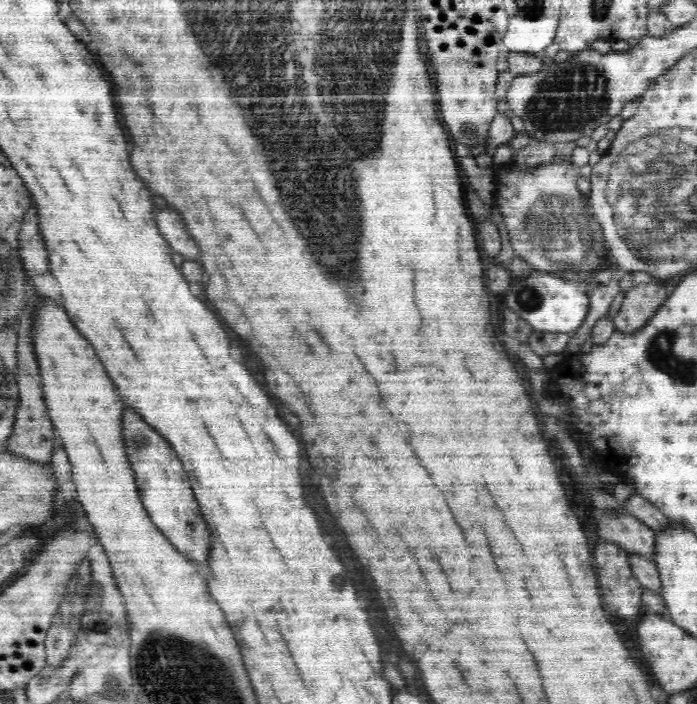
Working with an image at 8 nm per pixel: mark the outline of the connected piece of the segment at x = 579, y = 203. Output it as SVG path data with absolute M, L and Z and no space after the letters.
M554 157L550 162L543 164L535 169L520 169L514 164L500 165L493 168L493 180L495 191L493 194L498 212L502 215L502 220L510 244L513 248L513 254L517 258L525 260L533 266L535 271L552 272L557 276L565 278L586 277L590 282L590 288L594 284L608 284L613 277L613 271L609 268L599 269L602 265L602 258L608 255L603 241L596 240L593 244L590 242L591 231L587 226L587 212L582 200L582 193L578 189L579 168L575 167L571 161L566 161L562 157Z

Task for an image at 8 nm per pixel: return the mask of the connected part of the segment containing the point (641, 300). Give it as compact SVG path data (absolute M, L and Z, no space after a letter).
M639 278L613 318L615 332L638 332L669 296L661 280Z

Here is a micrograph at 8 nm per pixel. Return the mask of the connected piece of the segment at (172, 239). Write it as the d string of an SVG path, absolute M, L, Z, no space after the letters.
M160 210L156 220L158 220L160 234L166 239L173 251L176 250L180 253L185 260L196 261L200 258L198 246L194 244L194 240L186 232L186 226L182 224L182 216L178 216L178 212Z

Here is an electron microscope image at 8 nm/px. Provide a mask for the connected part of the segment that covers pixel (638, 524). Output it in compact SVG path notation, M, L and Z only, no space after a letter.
M606 513L597 525L598 536L620 545L628 553L654 560L656 532L628 513Z

